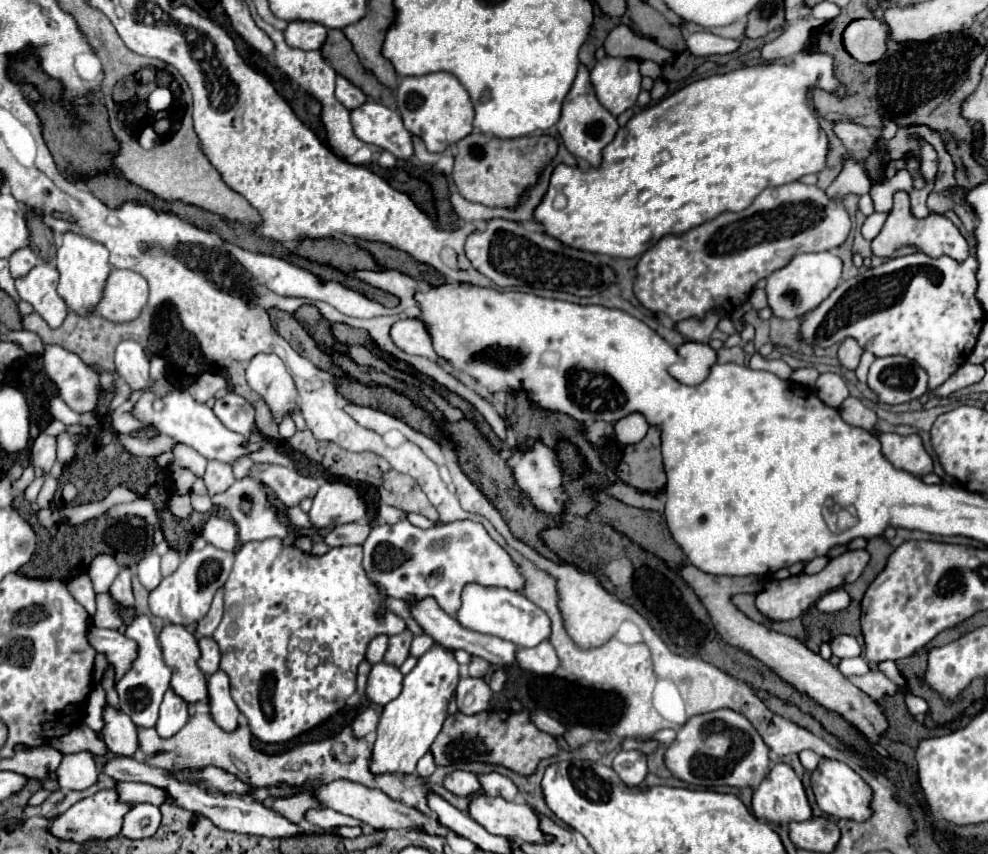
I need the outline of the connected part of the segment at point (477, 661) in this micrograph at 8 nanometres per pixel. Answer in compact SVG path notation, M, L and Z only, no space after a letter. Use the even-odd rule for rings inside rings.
M474 657L472 663L468 665L468 675L470 677L484 677L488 673L488 669L490 669L490 663L488 661L484 661L480 657Z

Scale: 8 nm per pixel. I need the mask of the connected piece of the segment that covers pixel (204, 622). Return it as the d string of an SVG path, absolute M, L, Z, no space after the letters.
M222 589L216 593L214 597L214 605L210 607L210 611L198 621L198 629L196 629L196 637L210 637L214 633L214 629L218 627L220 619L222 619Z

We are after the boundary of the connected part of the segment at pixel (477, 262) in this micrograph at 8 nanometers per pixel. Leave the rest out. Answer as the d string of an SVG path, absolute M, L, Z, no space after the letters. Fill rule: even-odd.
M492 219L484 231L476 231L466 241L466 255L474 269L490 277L498 287L528 285L534 289L556 289L578 297L598 295L616 281L616 273L598 255L578 251L560 241L526 229L522 223Z

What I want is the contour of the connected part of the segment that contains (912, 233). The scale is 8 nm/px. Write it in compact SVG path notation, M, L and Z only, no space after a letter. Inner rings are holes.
M898 191L898 193L894 193L894 207L892 207L882 231L872 241L872 253L878 257L890 257L896 249L900 249L904 245L916 245L922 253L926 253L930 257L950 255L956 261L964 261L970 255L970 247L968 247L966 239L960 235L960 231L956 229L956 225L950 219L946 219L944 215L938 215L938 213L932 213L926 219L912 217L908 193Z

